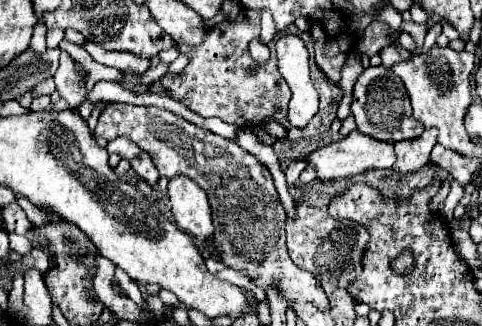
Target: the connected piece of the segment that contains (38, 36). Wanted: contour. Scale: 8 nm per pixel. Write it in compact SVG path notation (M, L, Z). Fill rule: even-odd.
M44 24L34 26L30 50L34 50L34 54L44 54L44 50L46 50L46 26Z

